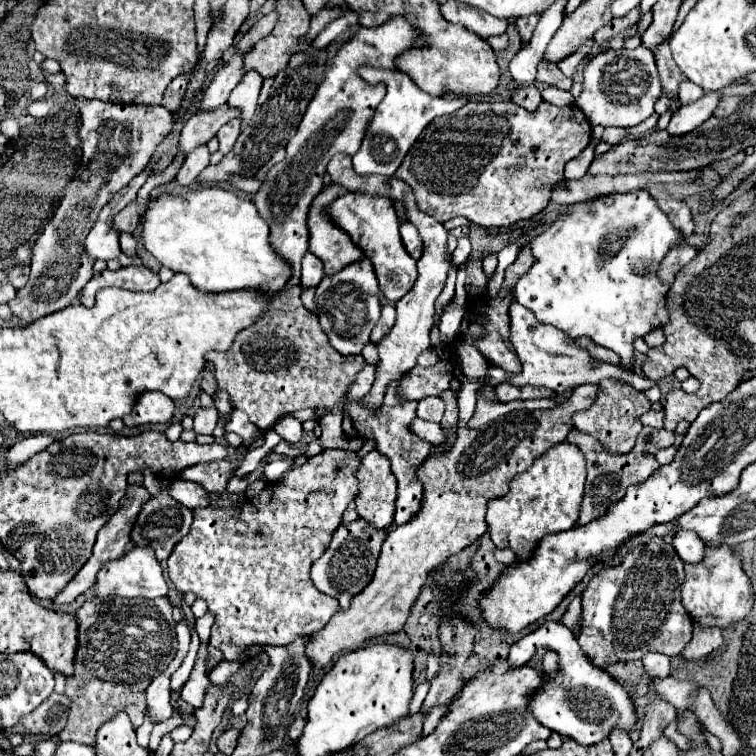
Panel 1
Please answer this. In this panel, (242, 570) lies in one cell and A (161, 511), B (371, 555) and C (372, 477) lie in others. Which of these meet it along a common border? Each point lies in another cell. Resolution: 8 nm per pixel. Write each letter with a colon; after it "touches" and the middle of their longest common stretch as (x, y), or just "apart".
A: touches (184, 536)
B: touches (314, 562)
C: touches (358, 480)

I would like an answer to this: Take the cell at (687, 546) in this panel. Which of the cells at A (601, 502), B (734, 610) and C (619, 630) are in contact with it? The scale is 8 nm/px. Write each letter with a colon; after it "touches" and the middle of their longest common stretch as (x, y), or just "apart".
A: apart
B: touches (700, 560)
C: touches (676, 552)

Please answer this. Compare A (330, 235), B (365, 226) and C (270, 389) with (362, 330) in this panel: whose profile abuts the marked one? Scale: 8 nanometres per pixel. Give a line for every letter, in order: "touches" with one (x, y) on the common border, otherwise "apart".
A: touches (345, 266)
B: touches (375, 275)
C: touches (329, 341)

